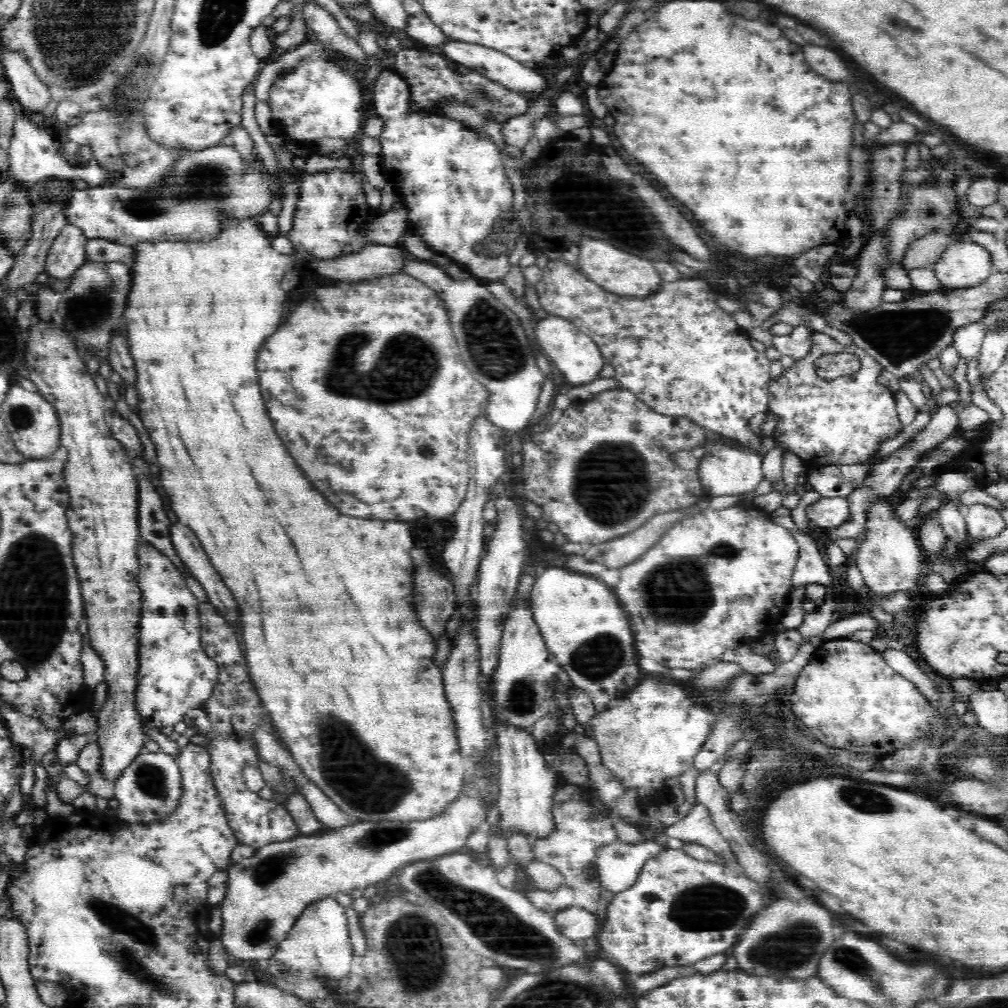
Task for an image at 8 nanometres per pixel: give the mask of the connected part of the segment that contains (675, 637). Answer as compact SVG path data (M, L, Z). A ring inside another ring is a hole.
M741 503L726 506L726 508L716 512L704 511L699 515L685 516L682 520L676 520L652 547L649 547L648 550L644 551L644 554L640 555L640 558L618 570L620 582L618 588L616 588L616 596L622 602L622 608L626 610L628 620L630 620L630 628L632 628L632 634L634 634L634 644L636 644L636 650L640 654L637 657L652 658L666 668L695 670L711 658L720 659L726 651L733 651L753 641L760 640L773 629L788 609L790 586L792 586L794 567L799 561L799 554L800 544L796 543L795 538L788 530L776 525L764 511L744 508Z

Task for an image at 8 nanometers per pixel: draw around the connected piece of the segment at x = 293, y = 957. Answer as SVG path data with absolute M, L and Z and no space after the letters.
M322 896L316 898L312 902L308 902L300 914L294 918L292 928L288 931L286 938L280 942L275 950L275 953L268 959L267 972L265 979L260 978L261 981L276 982L280 988L299 996L305 1000L322 1000L326 998L327 989L322 984L324 980L339 979L345 980L345 977L350 973L350 965L355 957L350 944L350 935L348 934L348 926L344 907L342 907L334 897Z

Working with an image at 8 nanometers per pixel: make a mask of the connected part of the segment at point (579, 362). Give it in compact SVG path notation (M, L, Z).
M546 317L538 320L535 329L536 342L542 348L544 354L550 358L550 362L564 374L567 384L580 386L596 380L602 372L604 357L600 347L592 338L579 332L568 320L562 317Z

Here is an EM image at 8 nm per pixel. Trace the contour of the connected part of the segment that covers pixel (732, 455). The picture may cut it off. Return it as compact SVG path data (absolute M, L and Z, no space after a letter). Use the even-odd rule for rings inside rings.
M720 447L700 460L699 479L710 497L742 496L756 490L764 480L761 457L760 454L748 452L746 448Z

